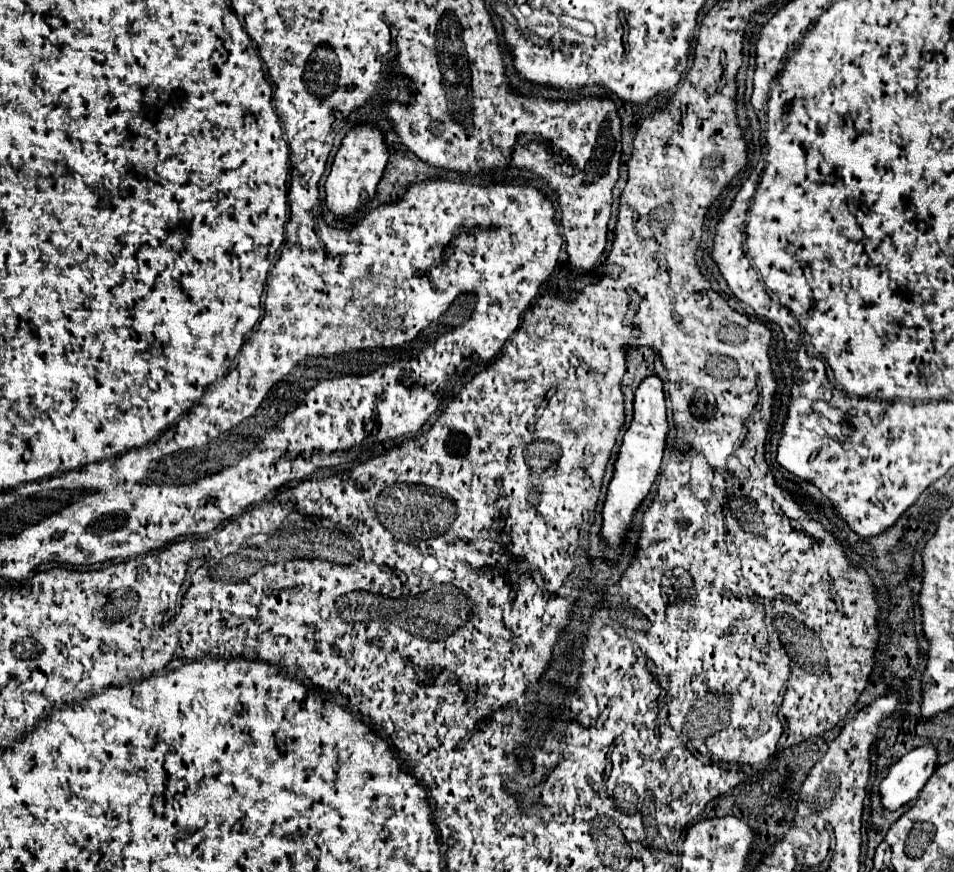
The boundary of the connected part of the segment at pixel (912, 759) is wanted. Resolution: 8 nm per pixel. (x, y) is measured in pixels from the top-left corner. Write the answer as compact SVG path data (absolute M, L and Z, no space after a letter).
M924 744L902 756L880 784L882 804L886 810L898 810L914 800L926 786L938 766L936 744Z

